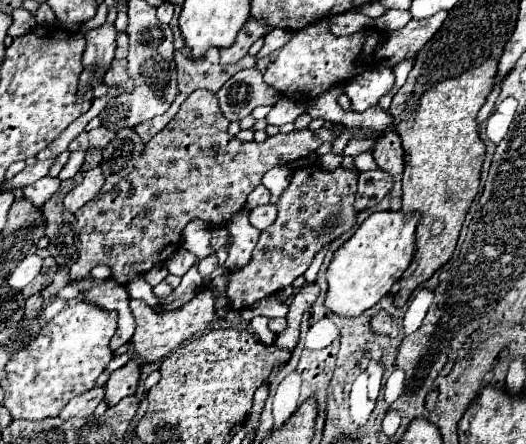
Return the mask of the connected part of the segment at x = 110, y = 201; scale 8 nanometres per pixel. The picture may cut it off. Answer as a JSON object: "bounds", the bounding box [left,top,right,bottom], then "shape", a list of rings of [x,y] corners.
{"bounds":[70,89,350,285],"shape":[[[196,89],[182,103],[176,117],[150,143],[146,143],[144,153],[134,165],[130,177],[126,177],[126,181],[120,179],[116,183],[118,189],[110,189],[98,195],[76,213],[76,221],[80,225],[80,261],[70,267],[70,277],[74,281],[84,279],[96,265],[106,263],[112,267],[114,279],[120,285],[126,285],[128,281],[144,275],[152,267],[166,263],[174,249],[180,247],[182,231],[192,219],[200,219],[210,227],[224,227],[244,207],[248,193],[260,185],[262,175],[268,169],[302,159],[308,153],[316,151],[320,143],[334,143],[340,135],[350,131],[346,127],[340,133],[326,127],[317,131],[294,129],[288,135],[278,133],[274,137],[268,137],[264,143],[244,143],[228,135],[228,125],[228,119],[220,111],[218,97],[212,91]]]}

